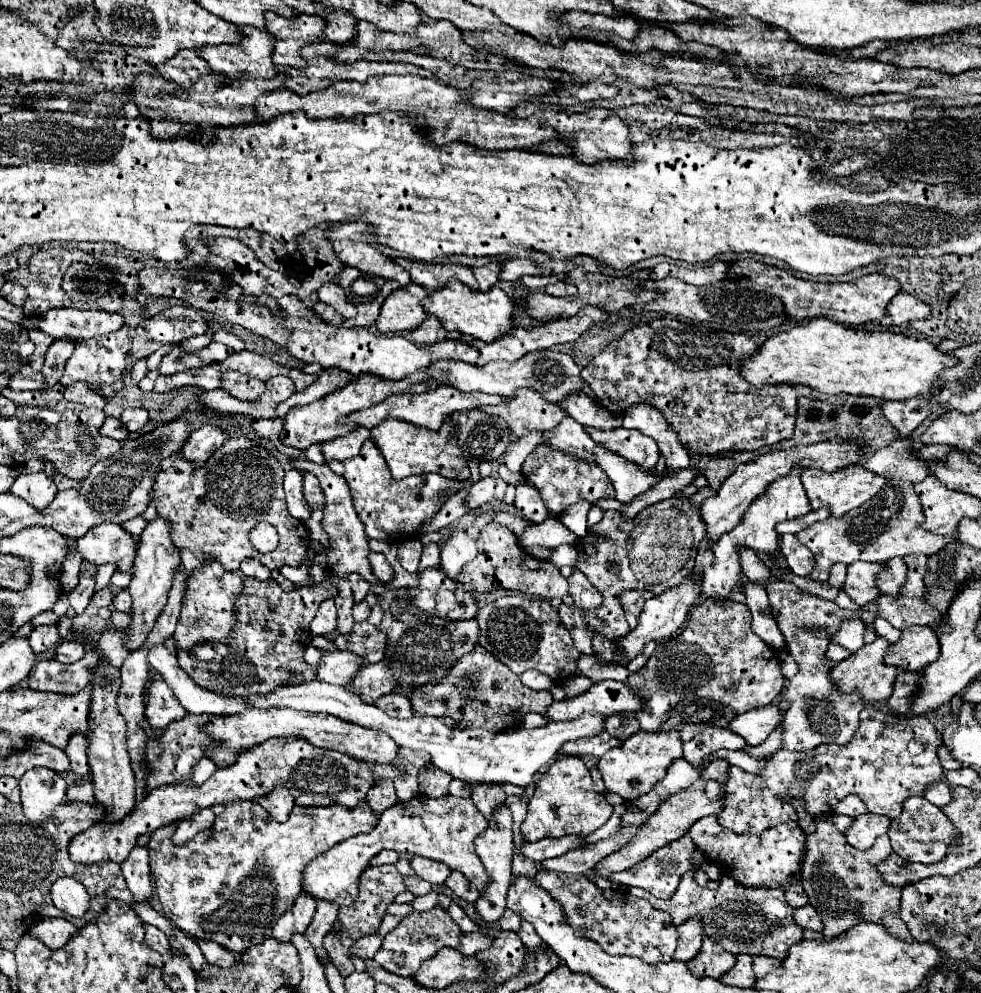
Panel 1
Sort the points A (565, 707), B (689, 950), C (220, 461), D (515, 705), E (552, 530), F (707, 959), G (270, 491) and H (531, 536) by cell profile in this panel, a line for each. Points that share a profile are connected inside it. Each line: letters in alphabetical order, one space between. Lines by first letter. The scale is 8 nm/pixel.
A
B
C G
D
E H
F

